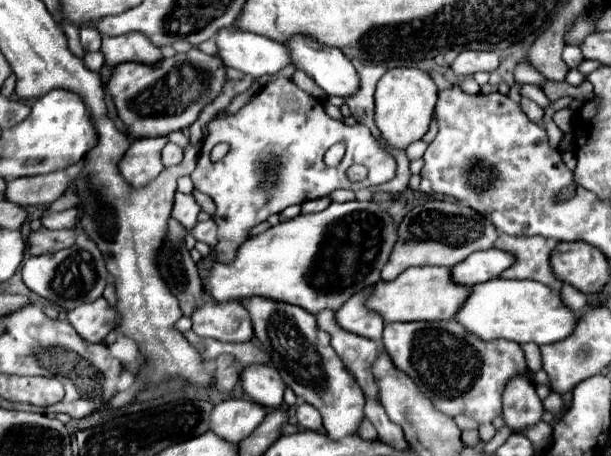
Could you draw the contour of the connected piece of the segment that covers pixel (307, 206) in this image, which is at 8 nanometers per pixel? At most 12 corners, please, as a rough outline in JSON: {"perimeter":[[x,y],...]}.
{"perimeter":[[319,197],[305,201],[301,213],[317,213],[327,209],[331,197]]}

